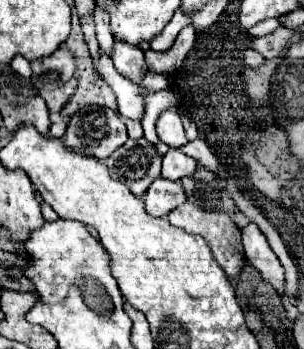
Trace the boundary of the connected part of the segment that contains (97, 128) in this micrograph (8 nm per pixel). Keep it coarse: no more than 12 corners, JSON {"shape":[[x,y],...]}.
{"shape":[[106,106],[70,118],[64,146],[104,160],[126,140]]}

